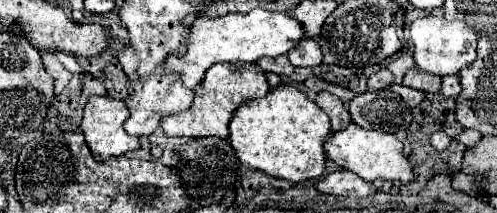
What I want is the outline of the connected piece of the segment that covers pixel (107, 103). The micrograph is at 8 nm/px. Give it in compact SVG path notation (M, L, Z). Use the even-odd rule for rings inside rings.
M91 96L87 100L79 130L83 132L87 146L91 148L91 154L97 162L103 162L103 160L113 158L113 156L123 156L125 152L141 148L141 138L129 136L123 128L127 118L129 118L129 108L125 106L123 100L113 100L113 98L103 98L103 96Z

